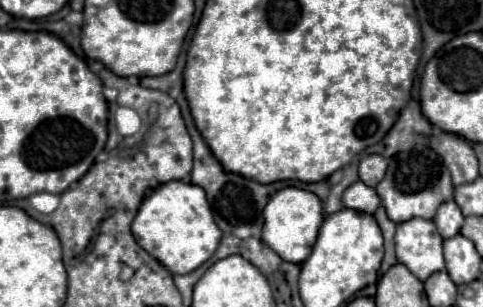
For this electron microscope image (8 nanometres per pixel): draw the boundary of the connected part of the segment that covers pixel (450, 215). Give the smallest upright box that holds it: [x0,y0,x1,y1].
[434,200,464,238]

